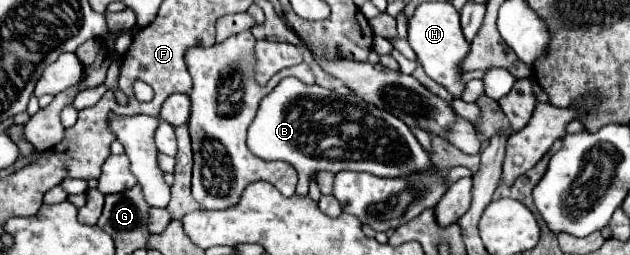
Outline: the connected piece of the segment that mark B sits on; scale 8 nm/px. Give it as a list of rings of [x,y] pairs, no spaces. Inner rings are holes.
[[[285,78],[261,100],[259,112],[249,126],[249,150],[261,160],[285,160],[297,174],[297,196],[309,190],[309,174],[329,170],[361,170],[375,176],[407,176],[411,172],[433,168],[431,158],[411,134],[411,130],[393,114],[375,108],[355,96],[339,96],[317,84],[307,86],[297,78]]]

